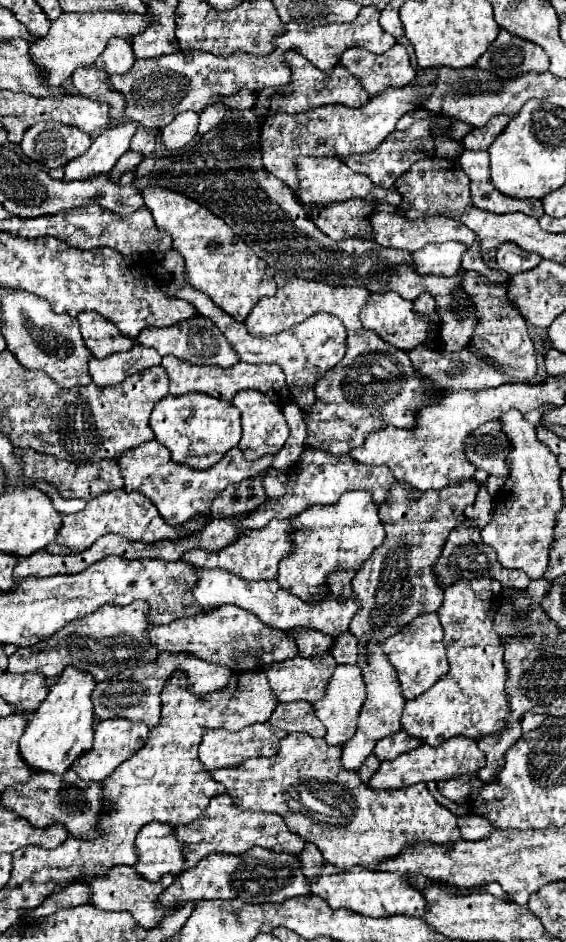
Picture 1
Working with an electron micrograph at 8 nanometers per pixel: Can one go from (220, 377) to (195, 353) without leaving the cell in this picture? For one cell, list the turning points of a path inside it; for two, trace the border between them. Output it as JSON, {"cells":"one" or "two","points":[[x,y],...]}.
{"cells":"two","points":[[162,357],[172,355],[193,365],[216,365],[222,368],[229,368],[239,361]]}

